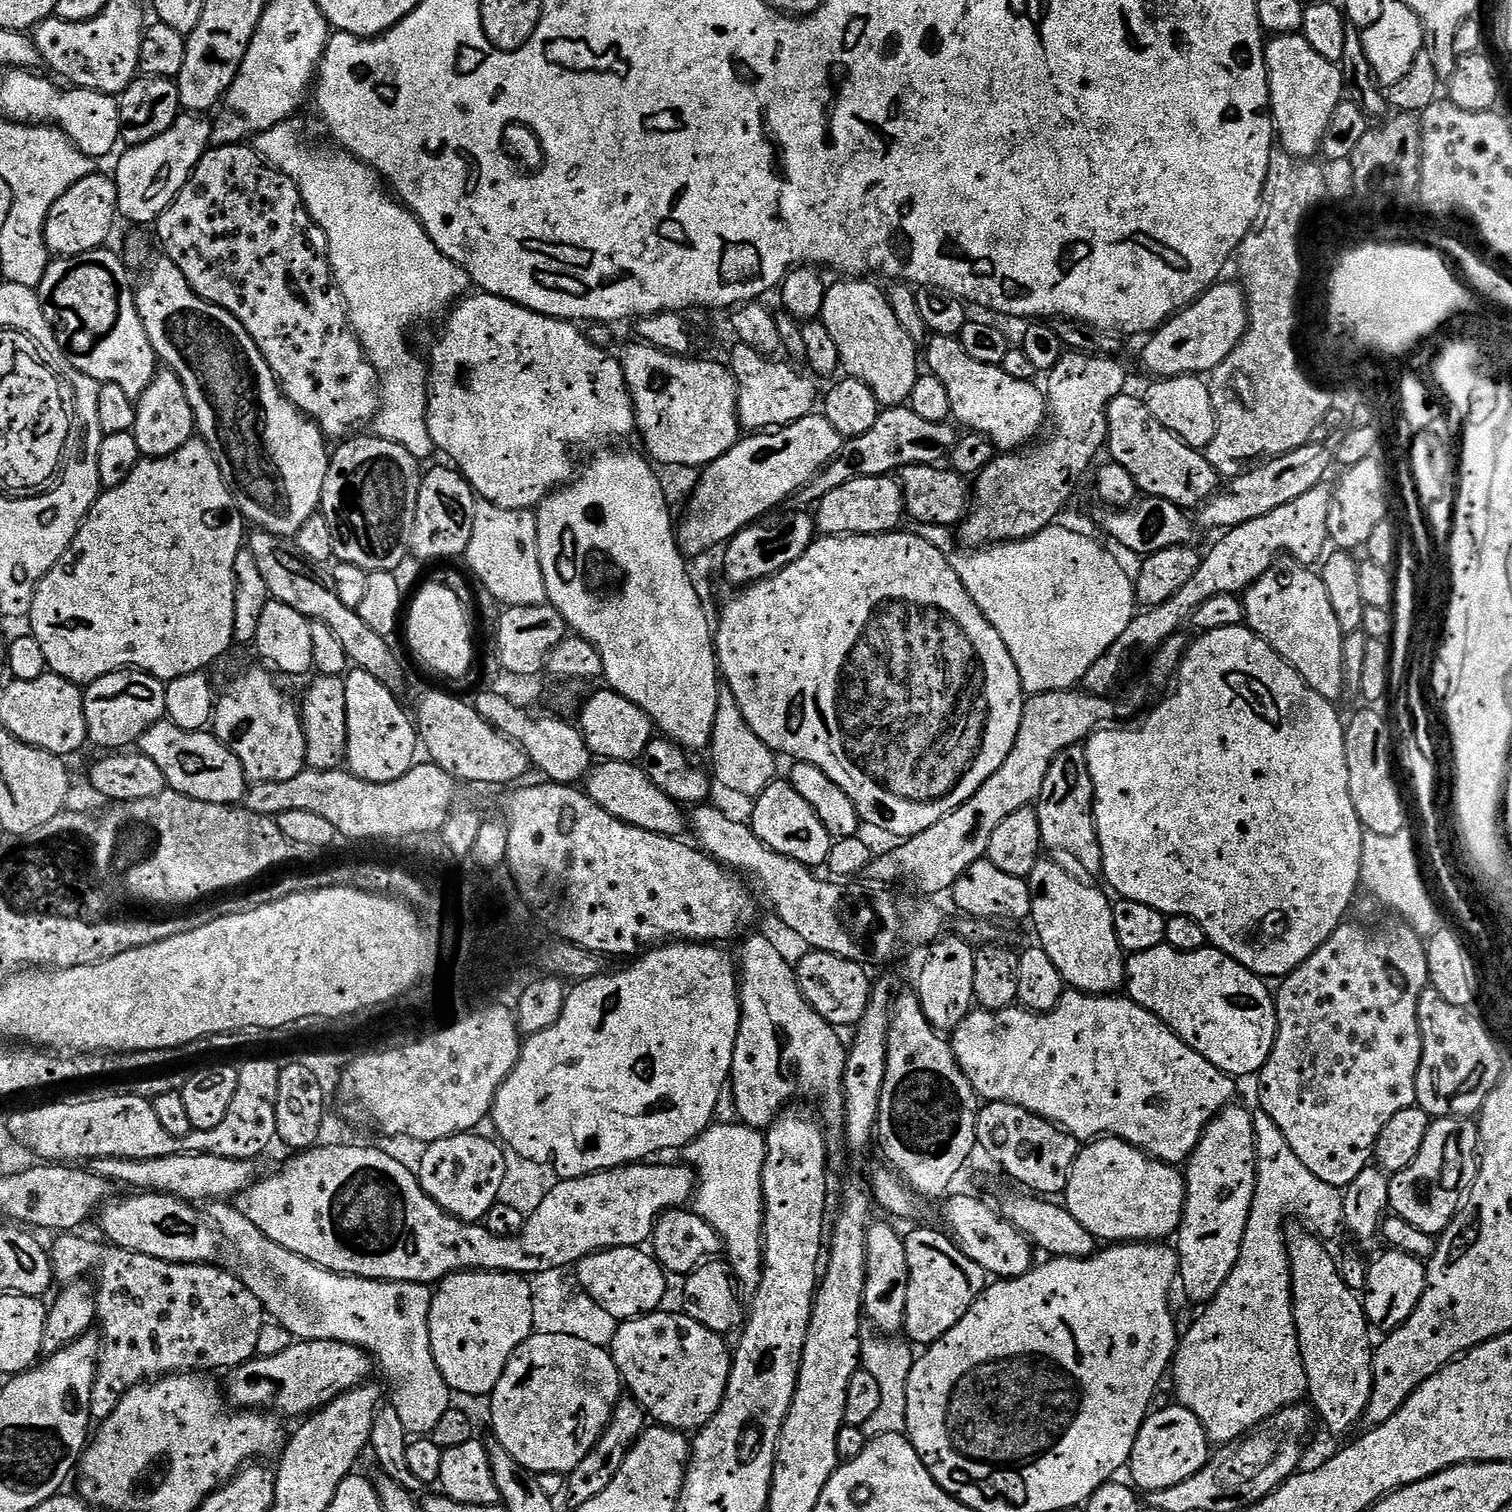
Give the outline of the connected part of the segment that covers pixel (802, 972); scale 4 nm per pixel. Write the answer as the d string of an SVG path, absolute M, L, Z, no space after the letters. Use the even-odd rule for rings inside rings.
M805 951L800 961L795 961L796 981L804 995L804 1001L826 1022L837 1030L851 1029L866 1014L866 1006L872 997L874 980L868 977L863 964L842 958L833 952Z

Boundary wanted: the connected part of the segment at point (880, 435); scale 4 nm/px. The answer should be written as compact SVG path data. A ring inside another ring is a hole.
M908 406L884 408L878 422L874 422L866 434L853 436L841 443L837 456L800 489L798 500L804 503L801 505L812 506L830 494L830 490L838 490L838 486L846 486L848 480L859 476L887 476L906 465L939 463L939 459L955 447L958 434L953 429L955 427L949 423L929 422L919 417Z

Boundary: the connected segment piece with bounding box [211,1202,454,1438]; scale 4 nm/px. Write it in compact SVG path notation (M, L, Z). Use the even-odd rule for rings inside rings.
M220 1202L215 1205L211 1223L221 1237L236 1236L232 1244L252 1263L256 1272L264 1272L272 1268L274 1275L280 1279L280 1288L276 1288L276 1280L272 1276L255 1276L254 1273L243 1273L244 1285L250 1289L269 1317L277 1324L285 1327L293 1338L302 1340L337 1340L343 1344L355 1342L359 1348L378 1358L378 1368L384 1371L386 1379L392 1383L392 1400L390 1407L396 1411L402 1426L408 1431L409 1437L424 1438L433 1430L442 1414L453 1407L454 1393L448 1387L446 1378L442 1378L442 1370L438 1370L438 1362L434 1362L434 1354L430 1346L430 1326L428 1315L434 1295L433 1289L427 1284L407 1284L397 1280L367 1280L361 1276L343 1276L340 1272L331 1272L306 1258L293 1252L287 1252L282 1246L270 1242L231 1203Z

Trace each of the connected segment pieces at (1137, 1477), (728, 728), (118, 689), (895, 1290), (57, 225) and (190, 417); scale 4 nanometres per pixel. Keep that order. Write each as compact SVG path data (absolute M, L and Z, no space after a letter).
M1179 1406L1158 1408L1145 1418L1138 1430L1130 1461L1131 1483L1145 1493L1164 1492L1186 1482L1198 1474L1198 1470L1202 1470L1210 1459L1210 1441L1206 1430L1202 1422L1190 1414L1190 1410Z
M721 691L718 698L718 708L714 714L714 724L712 730L712 742L710 753L712 752L711 775L715 783L720 784L728 792L737 792L740 796L755 798L763 794L766 786L777 779L776 760L777 753L750 730L746 718L742 718L742 710L730 691Z
M121 668L118 672L111 672L95 680L93 684L83 689L84 709L86 710L86 730L88 739L94 745L104 748L100 750L124 750L135 745L140 735L150 726L161 723L166 712L165 681L154 678L148 672Z
M887 1219L869 1223L866 1234L866 1282L864 1283L864 1295L862 1297L862 1312L877 1324L877 1329L888 1334L896 1334L903 1329L904 1311L906 1310L906 1286L910 1282L910 1266L906 1266L906 1246L901 1233L896 1233L897 1225Z
M93 174L82 178L82 182L74 182L54 206L50 206L50 214L46 218L44 237L49 253L53 257L77 256L86 254L95 248L105 247L112 232L112 223L118 220L118 190L116 181L111 175Z
M167 370L157 371L150 386L146 386L146 390L142 390L142 394L135 401L135 406L136 417L131 434L138 442L141 457L169 456L182 446L186 446L186 442L193 440L196 432L196 419L178 374Z

